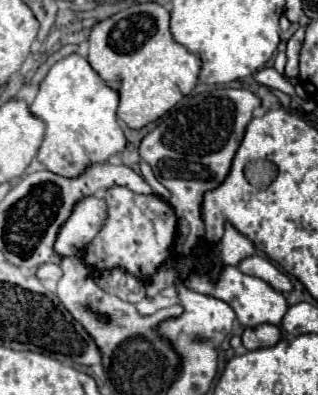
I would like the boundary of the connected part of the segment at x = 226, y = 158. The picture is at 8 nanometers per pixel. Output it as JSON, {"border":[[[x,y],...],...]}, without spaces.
{"border":[[[199,82],[139,144],[141,158],[153,168],[155,178],[171,192],[169,204],[177,214],[177,248],[183,258],[193,256],[203,240],[203,192],[217,188],[225,180],[231,160],[243,140],[243,132],[259,104],[261,100],[251,90],[219,88]]]}

